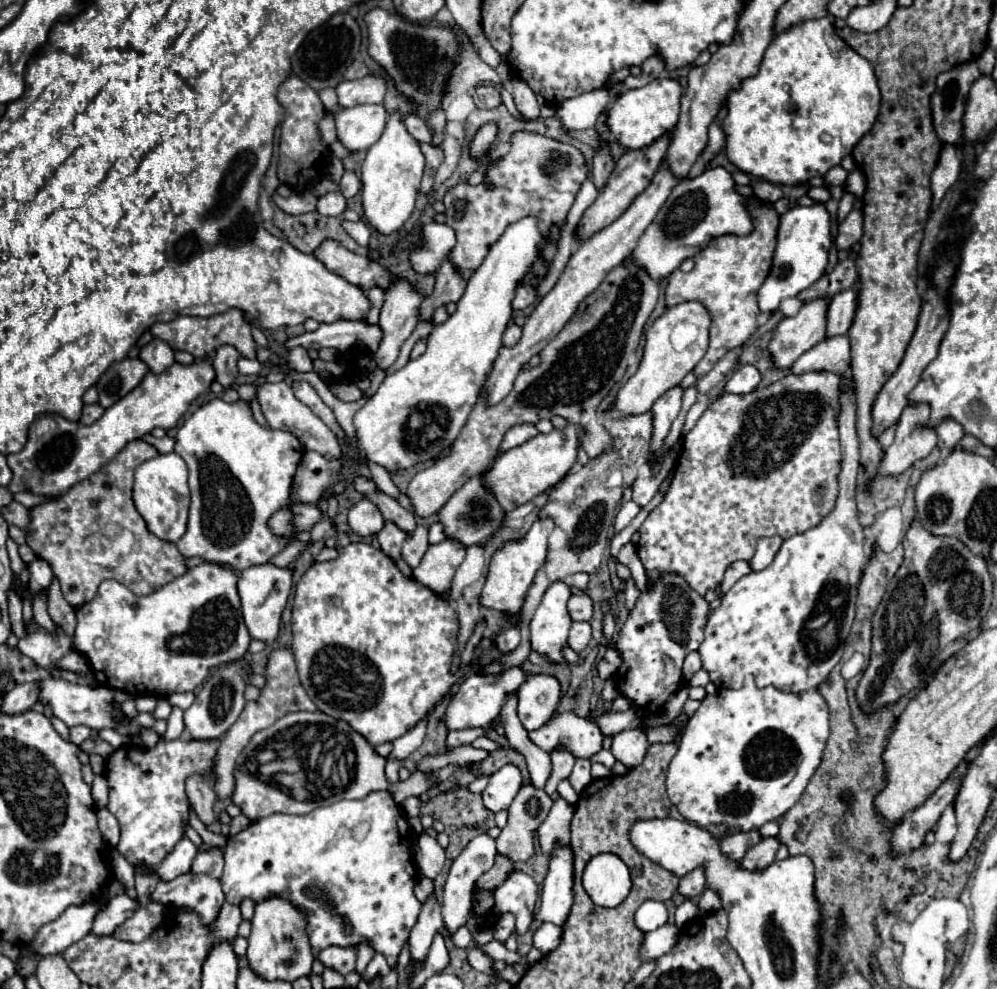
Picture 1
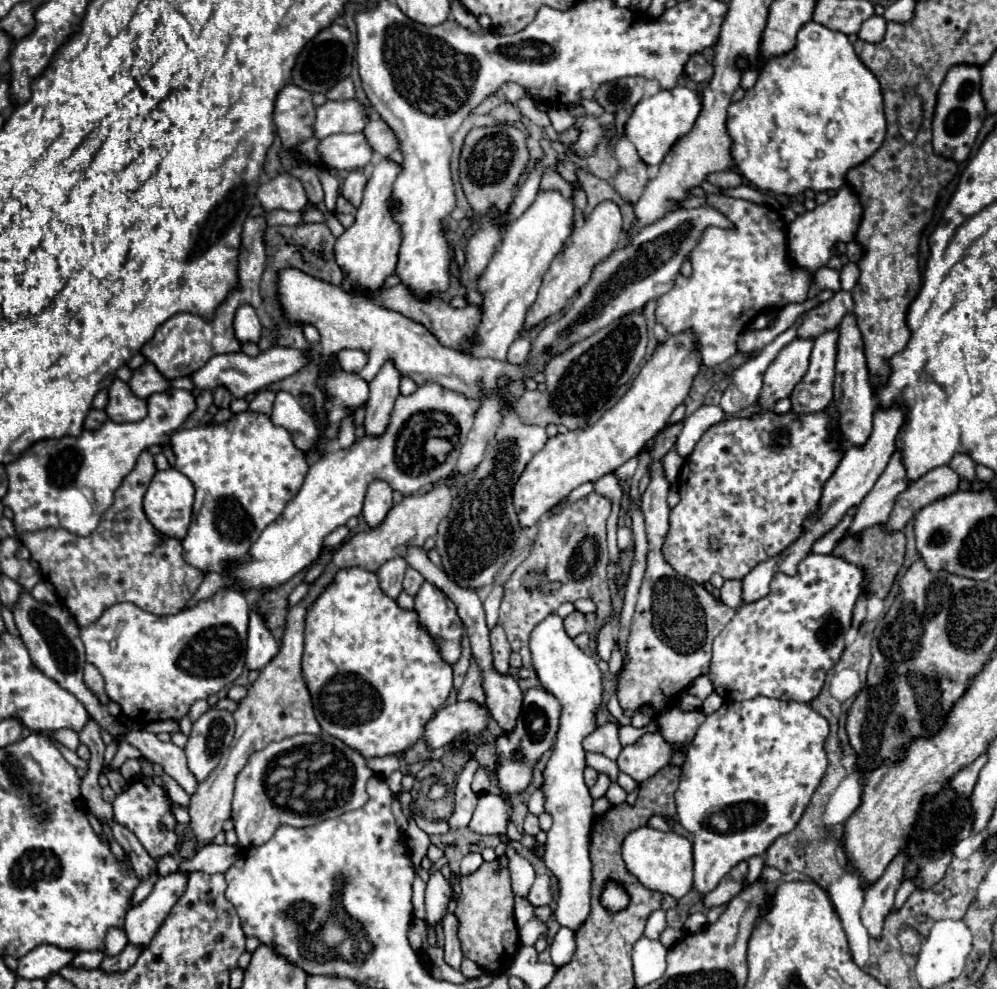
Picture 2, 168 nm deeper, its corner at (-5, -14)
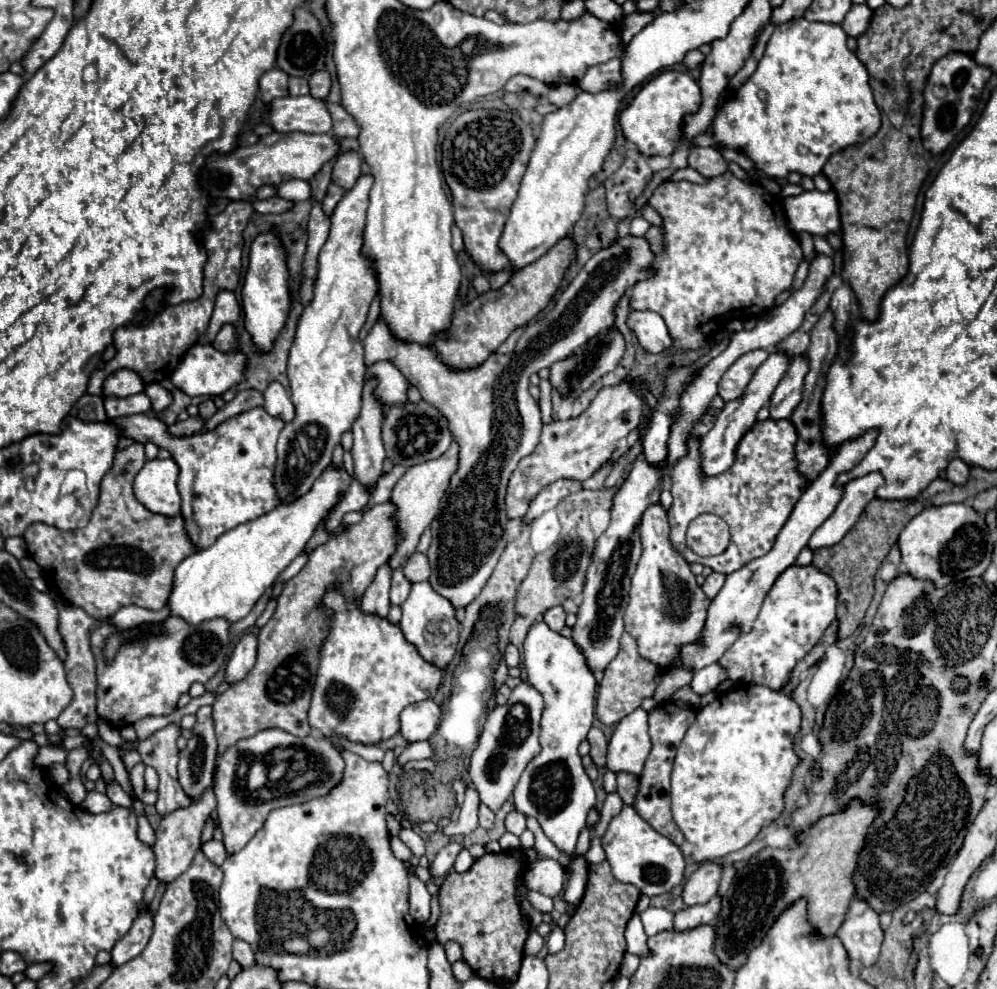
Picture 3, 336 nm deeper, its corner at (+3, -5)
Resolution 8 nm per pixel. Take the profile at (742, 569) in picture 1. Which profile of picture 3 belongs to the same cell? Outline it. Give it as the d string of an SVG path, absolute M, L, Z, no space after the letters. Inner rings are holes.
M712 573L712 575L706 577L706 583L702 585L702 589L704 589L704 593L706 593L710 599L714 599L716 593L722 589L724 581L726 581L726 575L724 575L724 573Z

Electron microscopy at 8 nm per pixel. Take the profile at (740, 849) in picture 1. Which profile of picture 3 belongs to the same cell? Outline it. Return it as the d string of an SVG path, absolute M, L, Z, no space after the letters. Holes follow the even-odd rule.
M718 863L700 865L684 885L684 893L682 893L684 903L686 905L708 903L718 891L720 875L722 875L722 865L718 865Z

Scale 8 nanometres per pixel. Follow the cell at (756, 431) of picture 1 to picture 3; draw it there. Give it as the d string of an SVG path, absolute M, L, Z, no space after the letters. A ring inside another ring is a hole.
M766 419L756 421L752 429L744 433L736 447L736 459L730 469L720 475L704 475L700 459L700 437L688 439L688 455L672 469L672 505L668 509L670 543L680 551L688 563L702 563L718 573L732 573L748 561L766 555L782 525L788 521L796 501L808 487L808 479L800 475L796 467L796 427L790 419ZM702 513L714 513L722 517L730 527L730 545L722 555L698 557L686 547L684 535L692 519Z

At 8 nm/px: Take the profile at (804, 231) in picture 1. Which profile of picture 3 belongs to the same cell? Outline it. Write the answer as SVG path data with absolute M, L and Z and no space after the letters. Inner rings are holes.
M814 189L796 197L786 197L784 209L788 225L796 235L810 233L828 237L828 233L840 233L840 211L832 189L824 193Z

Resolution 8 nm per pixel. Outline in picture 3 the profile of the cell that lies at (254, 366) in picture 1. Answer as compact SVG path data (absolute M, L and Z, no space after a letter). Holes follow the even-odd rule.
M210 343L208 345L194 345L184 355L184 359L176 367L176 371L172 373L172 383L190 397L196 397L196 395L216 397L216 395L224 395L230 387L236 387L240 381L244 381L246 365L248 365L248 359L242 351L222 353L222 351L216 351Z

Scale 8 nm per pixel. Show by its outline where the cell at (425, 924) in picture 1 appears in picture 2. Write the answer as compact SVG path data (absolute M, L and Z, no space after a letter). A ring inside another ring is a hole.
M434 870L430 880L426 882L426 920L428 924L438 924L446 916L446 906L450 902L450 880L440 872Z

